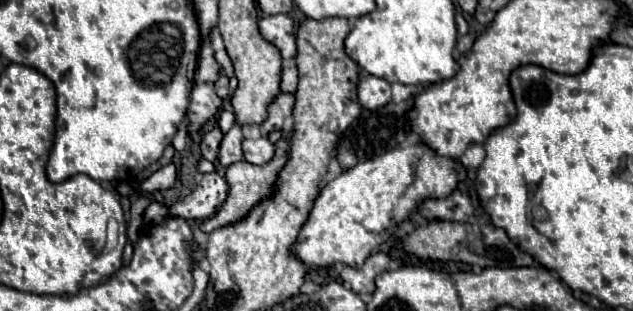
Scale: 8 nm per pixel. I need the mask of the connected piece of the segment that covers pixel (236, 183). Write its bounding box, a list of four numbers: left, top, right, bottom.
[201,138,289,232]

